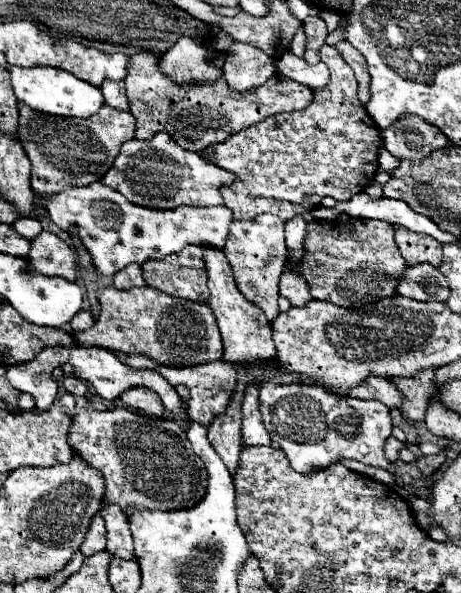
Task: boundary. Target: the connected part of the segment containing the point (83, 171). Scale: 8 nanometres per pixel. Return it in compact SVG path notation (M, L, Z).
M20 104L18 134L32 162L32 190L42 198L50 198L66 188L98 182L110 170L120 146L134 138L134 122L132 114L114 110L106 104L94 118L86 120L50 116Z

